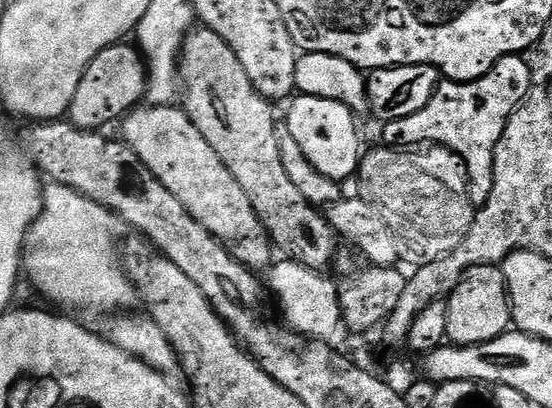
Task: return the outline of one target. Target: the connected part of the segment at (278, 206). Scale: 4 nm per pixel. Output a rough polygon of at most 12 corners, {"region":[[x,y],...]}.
{"region":[[187,32],[181,103],[285,259],[339,237],[288,179],[275,105],[232,46]]}

